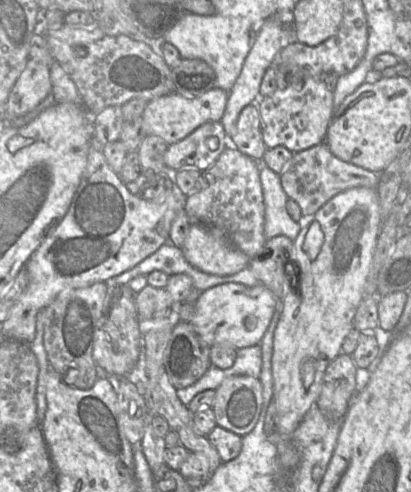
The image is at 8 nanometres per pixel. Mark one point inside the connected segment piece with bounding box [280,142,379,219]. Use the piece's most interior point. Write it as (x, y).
(313, 176)

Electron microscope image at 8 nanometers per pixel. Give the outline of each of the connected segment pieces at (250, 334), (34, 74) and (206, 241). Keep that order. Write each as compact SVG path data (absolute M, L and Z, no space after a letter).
M224 283L202 291L195 304L195 314L190 323L200 337L209 345L228 345L235 349L260 345L260 342L270 324L272 316L277 309L277 299L263 284L248 287L239 283Z
M30 58L9 93L2 111L3 120L29 113L50 93L50 68Z
M192 223L181 248L185 259L196 269L228 276L248 267L250 258L212 229Z

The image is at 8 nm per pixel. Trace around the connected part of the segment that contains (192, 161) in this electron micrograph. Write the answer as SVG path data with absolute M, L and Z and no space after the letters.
M221 121L207 122L184 139L168 145L165 165L171 172L196 168L200 172L211 167L230 145Z

